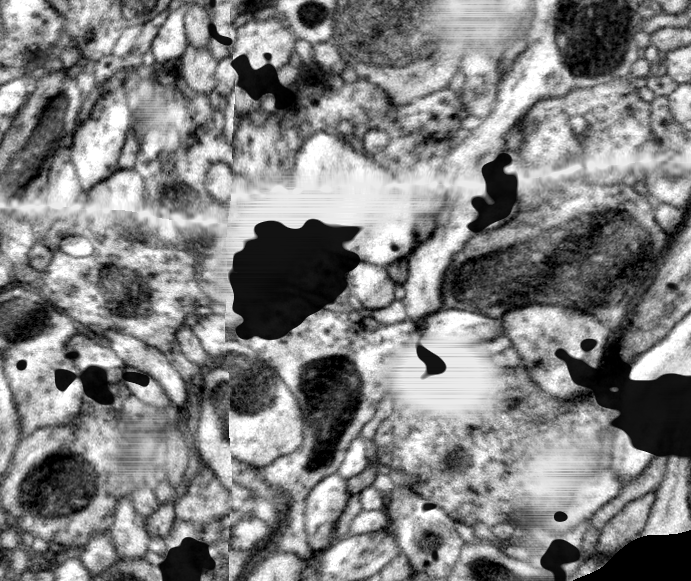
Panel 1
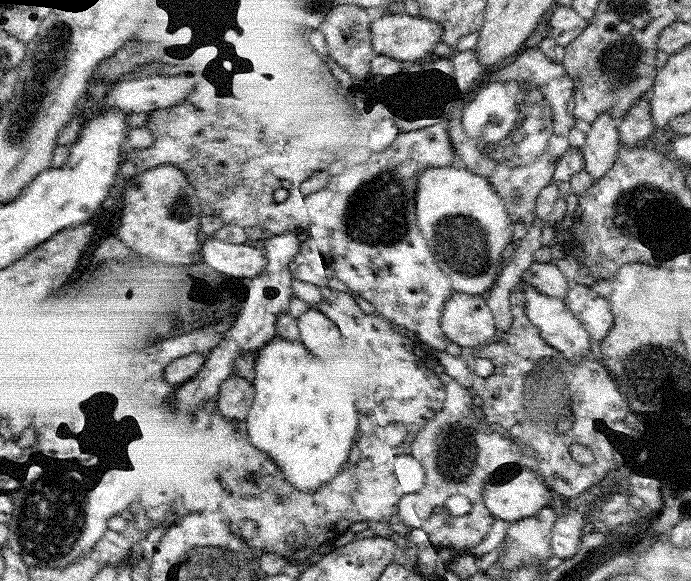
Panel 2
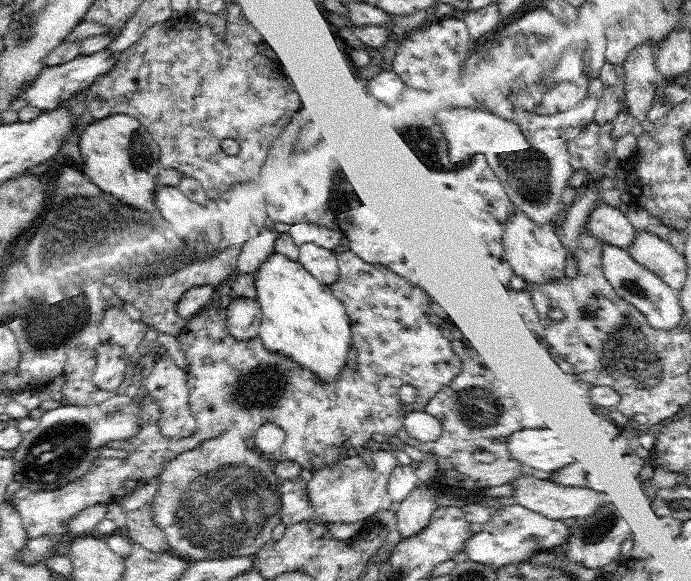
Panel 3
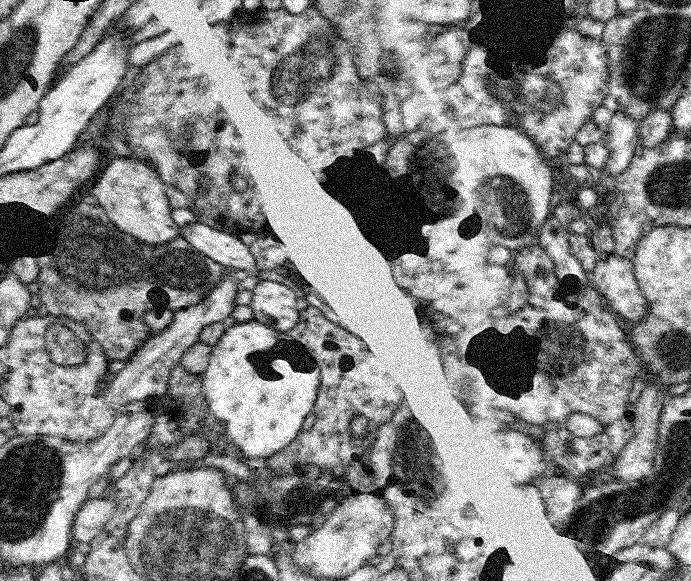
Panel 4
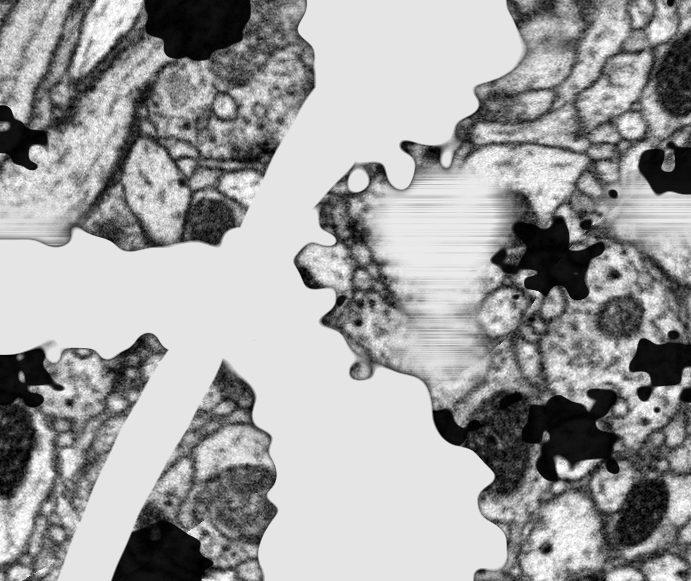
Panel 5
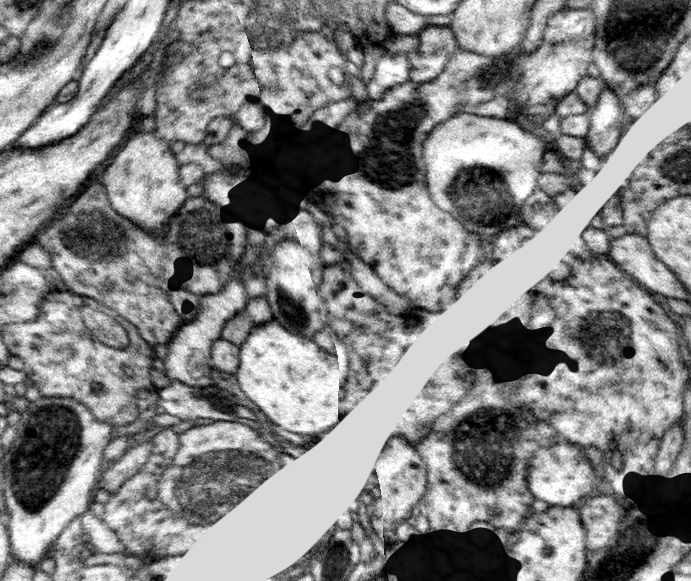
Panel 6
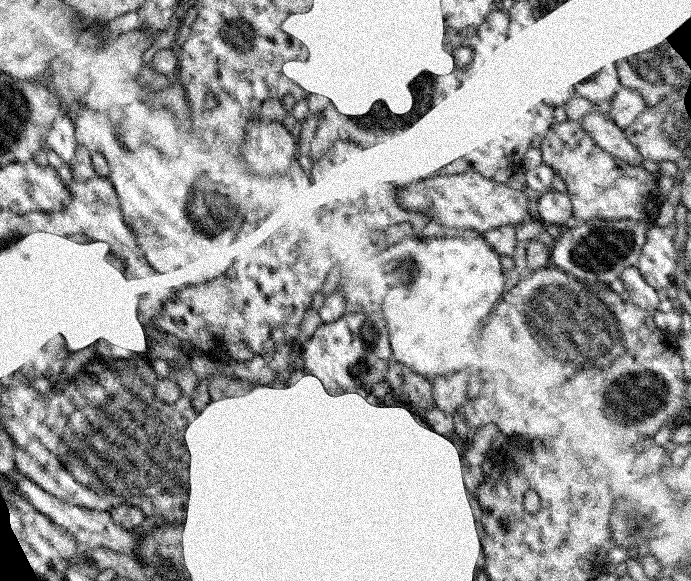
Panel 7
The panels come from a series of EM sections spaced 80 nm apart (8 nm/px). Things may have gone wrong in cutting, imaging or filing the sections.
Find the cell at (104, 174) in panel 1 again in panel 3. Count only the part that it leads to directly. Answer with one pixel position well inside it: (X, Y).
(573, 476)

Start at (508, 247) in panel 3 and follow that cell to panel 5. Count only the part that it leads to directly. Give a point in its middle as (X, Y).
(501, 312)

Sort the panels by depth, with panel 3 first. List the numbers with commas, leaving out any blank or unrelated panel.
3, 2, 1, 4, 6, 5, 7

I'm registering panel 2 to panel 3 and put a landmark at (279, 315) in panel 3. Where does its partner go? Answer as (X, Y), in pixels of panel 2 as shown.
(275, 396)

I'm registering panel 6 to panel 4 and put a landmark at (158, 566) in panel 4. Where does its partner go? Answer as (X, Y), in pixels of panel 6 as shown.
(195, 502)

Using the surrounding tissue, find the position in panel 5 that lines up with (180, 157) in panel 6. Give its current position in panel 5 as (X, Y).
(178, 152)

